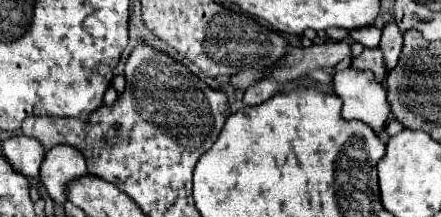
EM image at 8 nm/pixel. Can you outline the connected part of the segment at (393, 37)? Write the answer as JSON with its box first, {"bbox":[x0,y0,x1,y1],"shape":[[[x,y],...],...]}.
{"bbox":[381,23,403,73],"shape":[[[387,23],[387,27],[383,29],[383,37],[381,37],[381,51],[383,51],[383,59],[385,59],[385,67],[387,73],[397,65],[401,47],[403,47],[403,35],[397,29],[395,23]]]}

